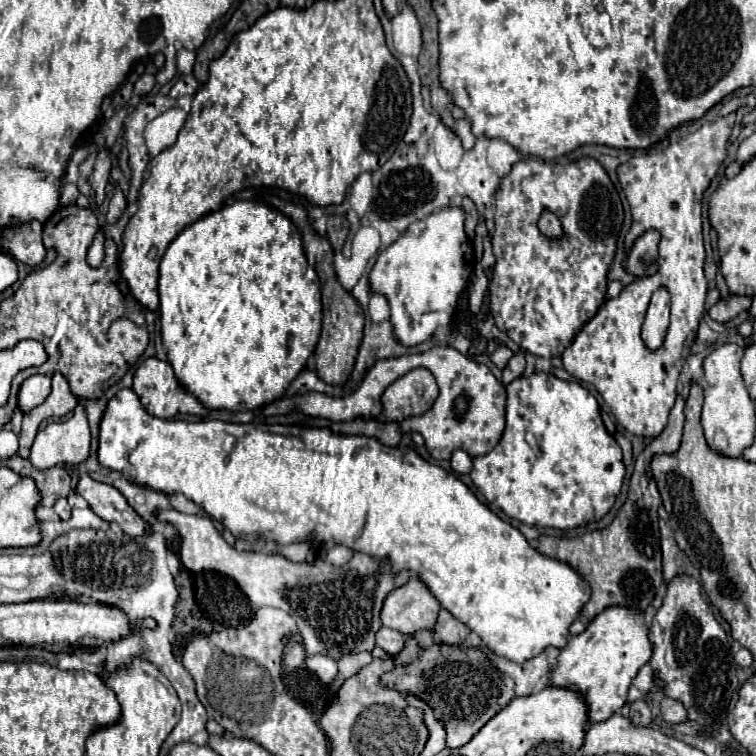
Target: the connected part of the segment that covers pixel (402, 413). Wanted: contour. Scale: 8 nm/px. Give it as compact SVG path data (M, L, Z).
M415 368L395 380L383 392L383 410L375 418L377 422L403 422L405 418L413 418L425 414L439 394L437 382L433 374L425 368Z

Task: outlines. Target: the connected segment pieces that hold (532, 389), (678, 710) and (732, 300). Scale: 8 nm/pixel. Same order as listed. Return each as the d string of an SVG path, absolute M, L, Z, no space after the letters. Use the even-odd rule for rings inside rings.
M545 372L519 376L507 386L505 418L507 426L501 442L491 452L475 456L473 468L469 472L477 490L481 490L491 504L499 506L507 516L517 518L523 524L559 530L583 526L591 520L603 518L609 512L621 490L625 466L621 460L619 444L603 426L599 416L599 402L587 388L583 388L579 382L559 380ZM527 428L537 436L537 452L525 442Z
M663 696L659 700L659 710L663 720L667 720L669 724L679 724L679 722L687 722L687 710L681 702L675 702L669 696Z
M729 296L727 300L719 300L711 310L709 316L715 322L729 322L733 320L737 314L749 310L751 306L751 298L749 296Z

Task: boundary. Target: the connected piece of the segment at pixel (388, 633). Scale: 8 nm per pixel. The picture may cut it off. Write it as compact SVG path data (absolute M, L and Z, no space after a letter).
M379 628L379 634L375 634L377 646L381 646L389 654L399 654L403 650L403 634L391 628Z

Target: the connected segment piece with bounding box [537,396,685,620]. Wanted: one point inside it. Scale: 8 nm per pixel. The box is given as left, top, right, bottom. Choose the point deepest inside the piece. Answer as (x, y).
(625, 557)

